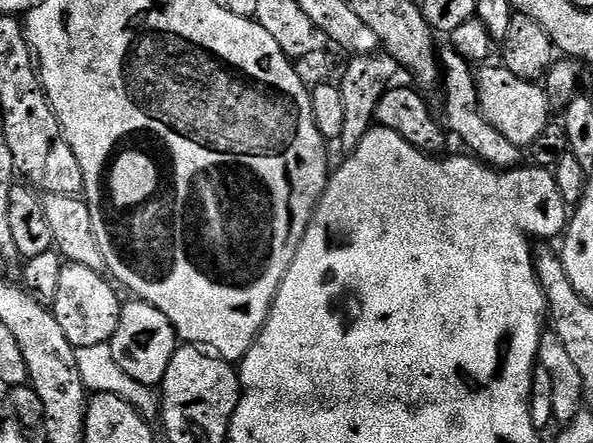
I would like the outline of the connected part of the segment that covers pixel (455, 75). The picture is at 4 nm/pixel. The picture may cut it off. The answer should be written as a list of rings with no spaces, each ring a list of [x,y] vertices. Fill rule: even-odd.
[[[450,48],[444,49],[441,54],[441,87],[443,86],[443,114],[441,110],[441,118],[445,123],[446,129],[452,135],[455,134],[468,146],[470,153],[478,158],[480,162],[485,162],[489,166],[494,166],[497,170],[514,170],[524,161],[524,151],[517,145],[513,144],[505,136],[501,136],[501,132],[497,132],[497,128],[491,126],[486,115],[480,109],[479,105],[479,83],[477,81],[476,71],[473,69],[472,63],[462,58],[455,50]]]

